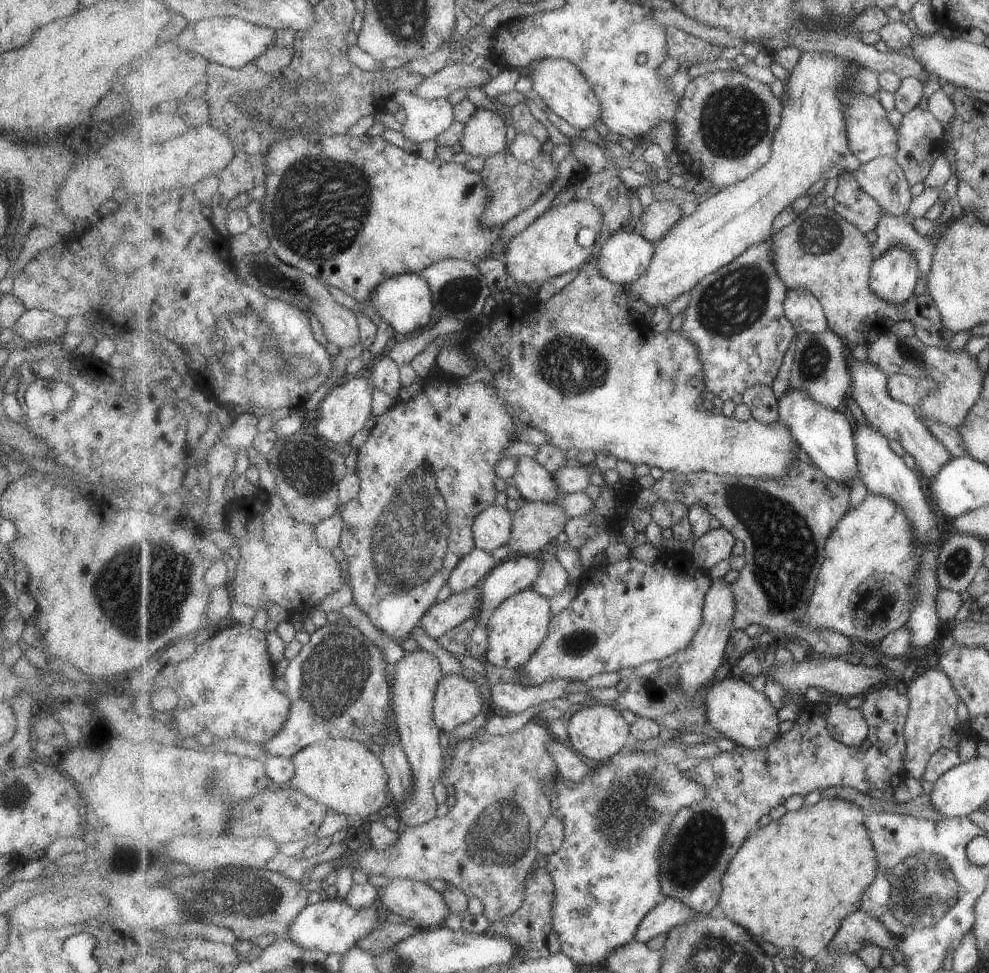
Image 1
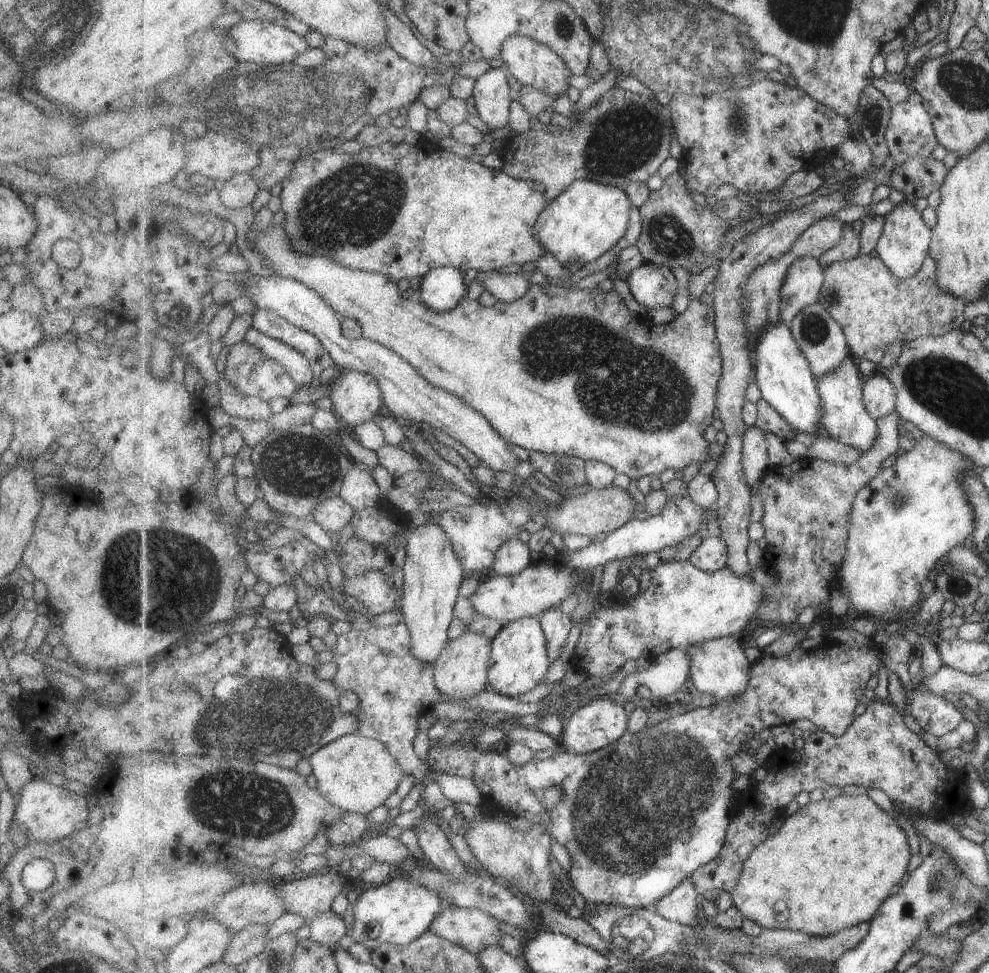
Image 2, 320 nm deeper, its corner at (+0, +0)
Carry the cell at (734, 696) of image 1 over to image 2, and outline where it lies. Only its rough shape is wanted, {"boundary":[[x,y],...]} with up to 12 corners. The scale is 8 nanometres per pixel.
{"boundary":[[736,636],[687,649],[695,687],[719,702],[749,688]]}

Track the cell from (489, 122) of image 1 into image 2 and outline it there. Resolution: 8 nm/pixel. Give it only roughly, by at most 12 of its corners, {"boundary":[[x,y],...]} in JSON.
{"boundary":[[501,66],[476,80],[471,96],[490,130],[510,122],[510,75]]}

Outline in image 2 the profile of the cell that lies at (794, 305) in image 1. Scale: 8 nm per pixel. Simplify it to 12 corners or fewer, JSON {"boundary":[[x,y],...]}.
{"boundary":[[799,258],[782,284],[782,320],[819,301],[825,272]]}

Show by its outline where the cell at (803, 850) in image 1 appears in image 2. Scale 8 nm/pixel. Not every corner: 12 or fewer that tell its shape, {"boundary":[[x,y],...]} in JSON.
{"boundary":[[866,793],[810,802],[733,906],[827,938],[871,921],[909,838]]}

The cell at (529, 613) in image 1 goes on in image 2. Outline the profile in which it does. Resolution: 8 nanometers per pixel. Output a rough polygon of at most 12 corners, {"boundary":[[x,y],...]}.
{"boundary":[[539,618],[505,624],[492,640],[489,684],[519,697],[551,665]]}

